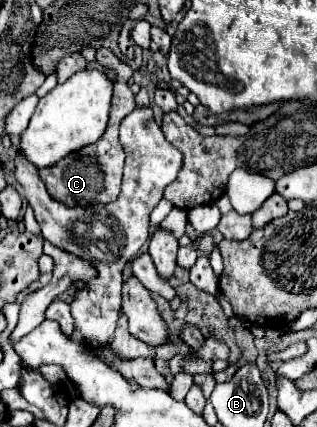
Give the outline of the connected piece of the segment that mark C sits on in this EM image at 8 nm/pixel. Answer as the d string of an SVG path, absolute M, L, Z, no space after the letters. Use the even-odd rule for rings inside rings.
M100 48L96 52L96 60L104 68L116 68L116 72L118 72L118 78L114 82L116 88L114 88L114 98L112 98L110 122L108 122L108 128L106 128L104 136L98 142L94 142L90 146L84 146L82 150L76 150L76 152L64 156L54 166L40 170L40 178L44 180L44 184L48 188L48 194L54 200L58 200L58 202L62 202L66 206L90 208L90 206L94 206L94 202L96 204L108 204L108 202L114 202L114 198L118 198L118 194L120 194L124 150L122 150L122 144L118 140L118 128L120 128L122 118L128 116L136 108L134 94L132 94L132 90L128 86L128 80L132 78L134 70L124 60L120 60L112 50L108 50L108 48Z

